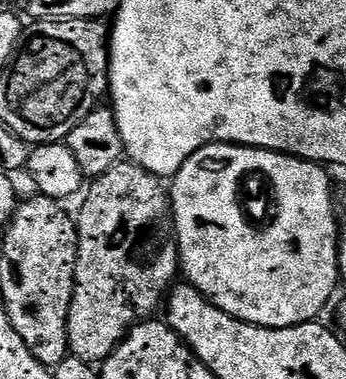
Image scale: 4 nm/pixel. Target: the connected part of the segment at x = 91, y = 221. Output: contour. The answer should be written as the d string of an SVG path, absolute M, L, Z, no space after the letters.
M118 163L90 185L79 217L77 213L79 250L67 320L67 348L70 356L102 363L123 342L137 318L150 318L151 312L164 304L181 266L169 189L160 178L140 165Z

